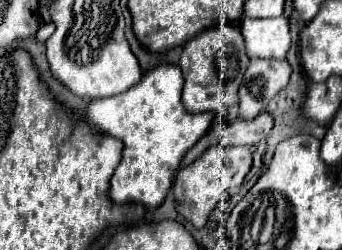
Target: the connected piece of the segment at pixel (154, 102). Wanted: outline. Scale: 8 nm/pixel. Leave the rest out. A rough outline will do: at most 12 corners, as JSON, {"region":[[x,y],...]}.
{"region":[[178,65],[84,119],[124,143],[114,203],[160,207],[184,153],[214,123],[188,113]]}

